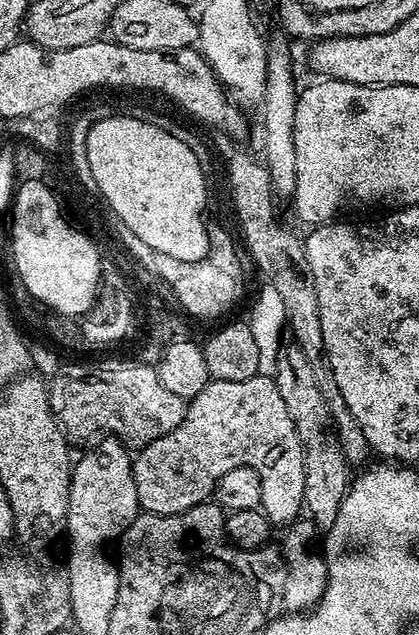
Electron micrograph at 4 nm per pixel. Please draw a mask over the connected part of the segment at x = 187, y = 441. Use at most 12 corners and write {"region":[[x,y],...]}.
{"region":[[275,377],[209,380],[139,447],[140,510],[181,514],[254,468],[301,517],[303,446]]}

